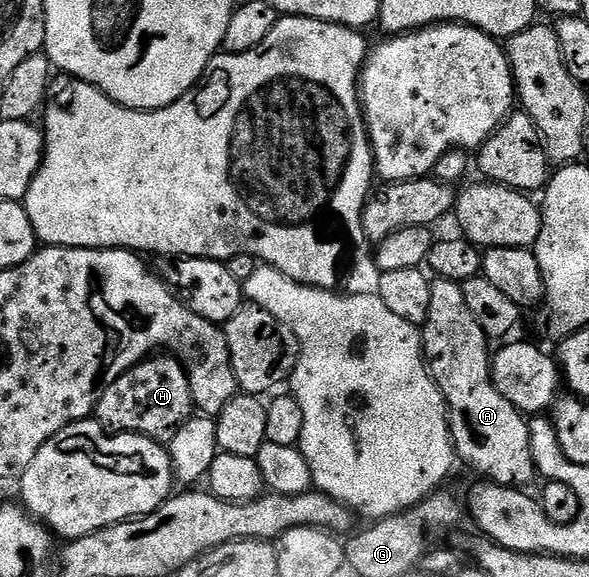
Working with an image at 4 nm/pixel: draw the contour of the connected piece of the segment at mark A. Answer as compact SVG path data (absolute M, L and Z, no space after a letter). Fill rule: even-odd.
M441 278L435 279L430 285L432 290L432 302L428 302L428 318L425 324L421 325L420 331L422 333L422 343L424 345L425 355L428 357L428 367L430 375L438 384L439 390L442 391L442 397L446 399L446 410L450 418L450 437L454 439L454 451L457 459L462 460L466 464L471 464L476 471L479 472L479 477L485 478L487 481L509 486L526 486L522 484L530 484L536 478L536 469L534 467L532 456L532 445L529 441L529 424L530 420L524 415L522 411L516 406L512 406L512 402L508 402L508 398L504 398L504 394L500 394L500 390L494 385L492 378L492 370L490 365L492 363L492 344L491 337L486 335L485 330L480 326L480 322L476 322L476 318L472 318L472 310L468 310L468 302L464 302L464 290L461 283L456 280L443 280Z

